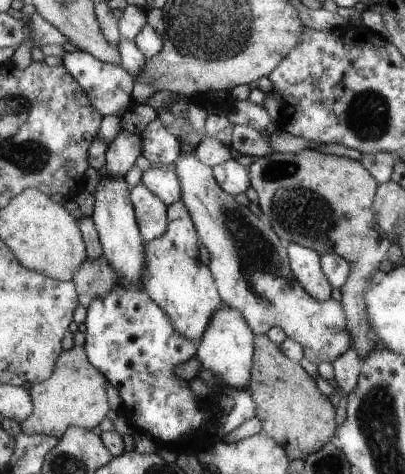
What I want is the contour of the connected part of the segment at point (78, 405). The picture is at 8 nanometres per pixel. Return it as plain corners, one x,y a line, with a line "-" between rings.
74,345
60,353
55,372
47,381
33,384
30,388
34,412
20,424
21,432
27,435
46,434
60,440
72,426
92,430
110,412
106,398
104,374
87,357
82,346

